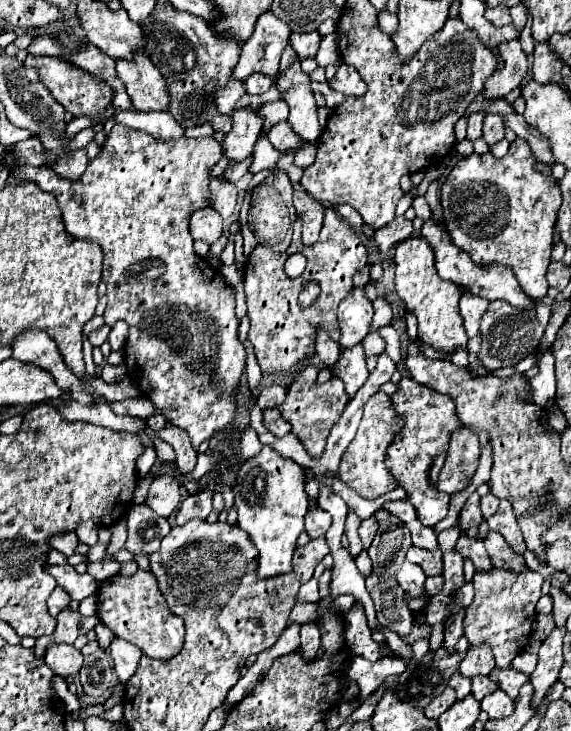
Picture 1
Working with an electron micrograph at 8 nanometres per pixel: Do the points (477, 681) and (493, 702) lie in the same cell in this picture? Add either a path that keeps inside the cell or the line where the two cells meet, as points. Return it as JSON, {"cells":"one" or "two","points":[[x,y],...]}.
{"cells":"two","points":[[480,703],[484,699],[484,696],[486,696],[486,694],[491,694],[492,692],[494,692],[494,690],[498,689]]}

